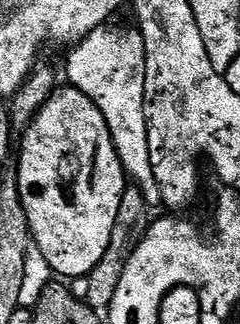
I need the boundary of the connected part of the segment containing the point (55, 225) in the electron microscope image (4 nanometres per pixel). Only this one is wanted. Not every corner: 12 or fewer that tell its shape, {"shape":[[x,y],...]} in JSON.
{"shape":[[67,84],[26,127],[19,191],[63,278],[97,268],[129,179]]}

